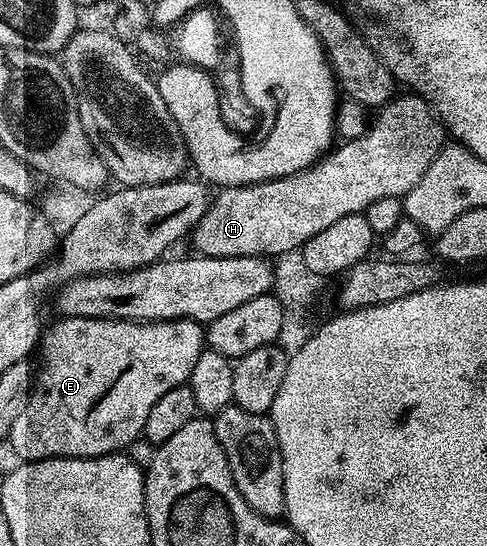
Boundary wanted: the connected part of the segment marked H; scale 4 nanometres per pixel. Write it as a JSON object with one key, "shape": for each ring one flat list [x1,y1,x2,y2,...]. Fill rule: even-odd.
{"shape":[[411,91,393,96,391,101,381,105,371,118,366,135,353,141,337,144,308,169,298,171,289,177,263,181,253,185,229,185,211,198,207,211,196,224,190,235,190,242,201,256,205,257,262,257,276,259,279,253,292,253,304,248,304,244,318,231,330,227,330,223,343,219,345,215,364,213,372,203,386,196,403,198,411,191,414,183,426,175,426,167,434,163,436,156,446,144,446,130,440,118,432,112,431,105,423,97]]}

